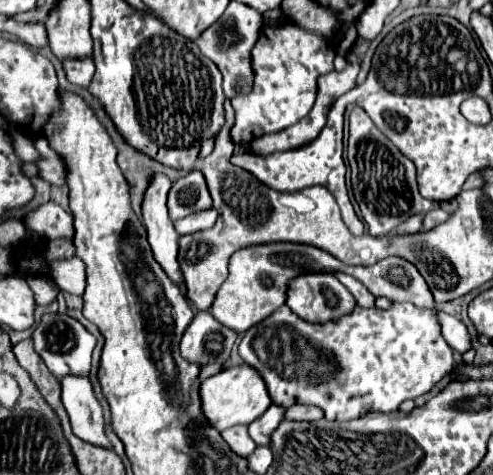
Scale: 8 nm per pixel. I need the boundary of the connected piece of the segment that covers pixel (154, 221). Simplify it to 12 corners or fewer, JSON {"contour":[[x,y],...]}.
{"contour":[[153,173],[141,203],[157,263],[179,283],[179,235],[167,213],[171,181]]}

